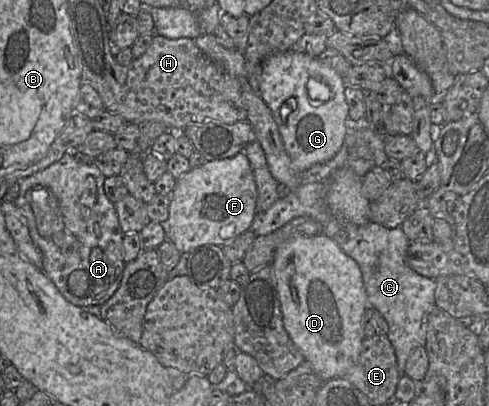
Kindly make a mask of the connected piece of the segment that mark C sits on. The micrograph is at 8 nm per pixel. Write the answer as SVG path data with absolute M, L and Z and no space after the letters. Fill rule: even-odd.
M371 221L362 225L344 222L342 223L342 230L332 239L335 240L345 254L354 259L358 264L368 303L370 307L377 309L387 322L387 337L395 352L398 372L402 376L411 353L415 348L424 347L426 344L428 316L435 307L434 290L436 288L436 281L418 274L408 265L407 248L410 242L401 227L387 228Z

